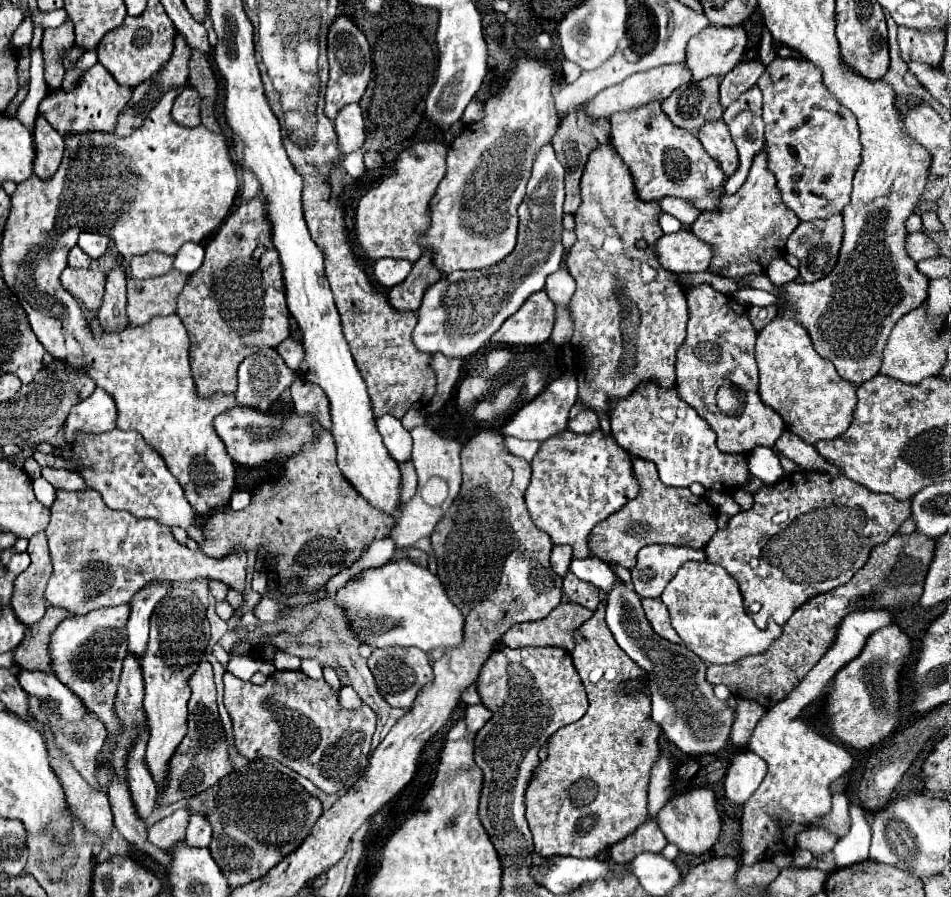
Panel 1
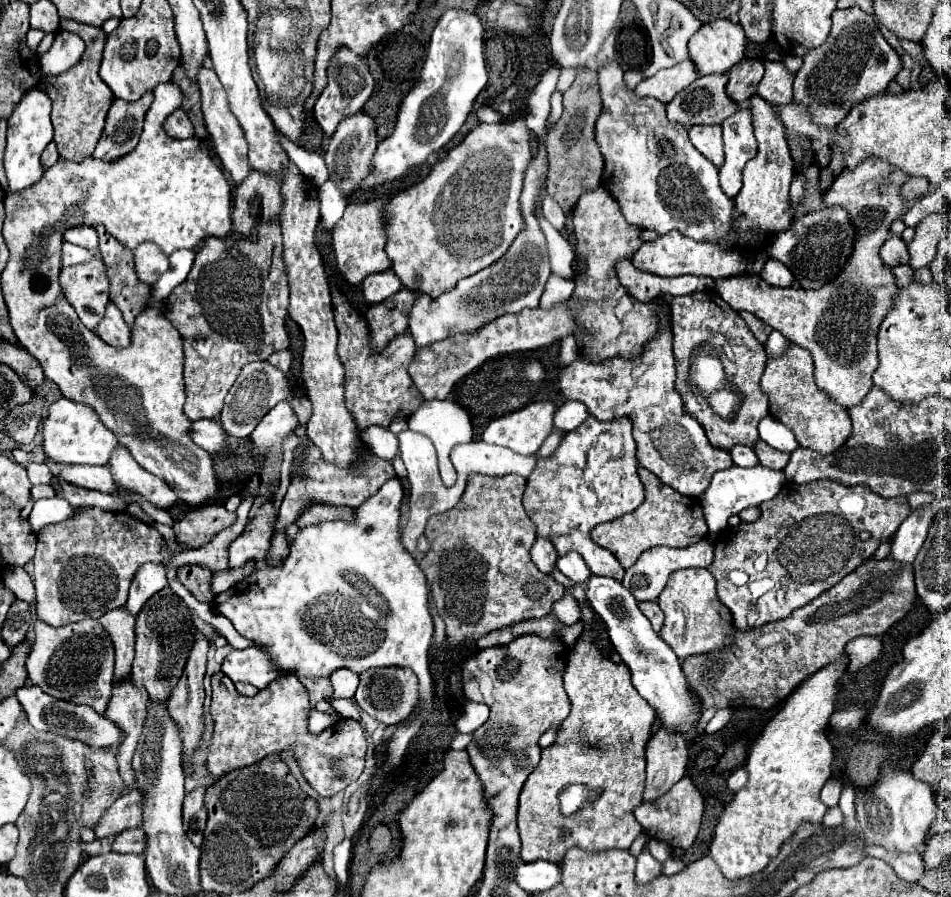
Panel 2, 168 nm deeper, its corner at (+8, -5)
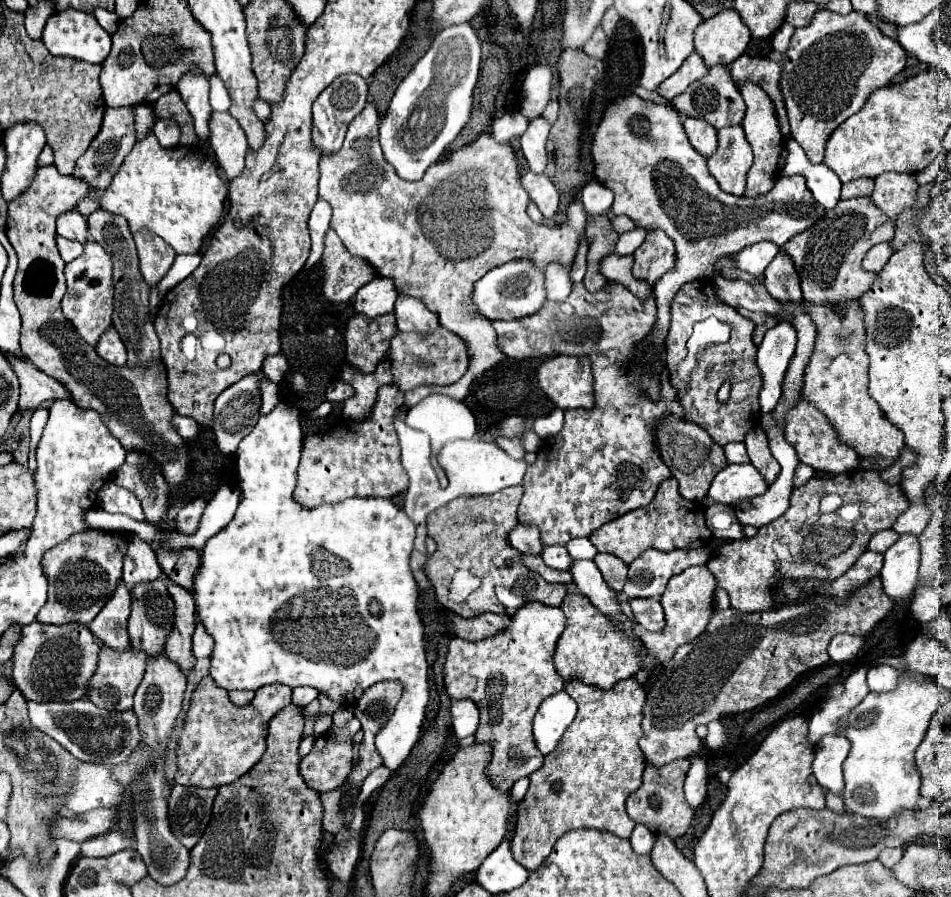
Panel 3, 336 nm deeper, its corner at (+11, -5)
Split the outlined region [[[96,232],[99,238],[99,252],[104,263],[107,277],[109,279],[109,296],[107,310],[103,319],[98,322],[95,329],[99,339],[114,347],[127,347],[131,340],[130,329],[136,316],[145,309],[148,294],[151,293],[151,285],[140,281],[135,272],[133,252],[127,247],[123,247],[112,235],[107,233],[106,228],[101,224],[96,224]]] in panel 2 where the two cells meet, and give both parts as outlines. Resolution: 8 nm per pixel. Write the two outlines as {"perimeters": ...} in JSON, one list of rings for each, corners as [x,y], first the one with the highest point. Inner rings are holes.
{"perimeters":[[[[96,224],[95,228],[99,238],[98,255],[101,256],[109,279],[110,300],[120,309],[124,322],[128,326],[132,326],[136,316],[145,309],[145,302],[147,302],[148,294],[151,293],[151,285],[138,279],[135,272],[133,252],[127,247],[123,247],[123,244],[120,244],[118,240],[108,234],[106,228],[101,226],[101,224]]],[[[108,300],[103,319],[95,329],[99,339],[114,347],[127,347],[131,340],[130,329],[131,326],[124,322],[120,309],[112,300]]]]}

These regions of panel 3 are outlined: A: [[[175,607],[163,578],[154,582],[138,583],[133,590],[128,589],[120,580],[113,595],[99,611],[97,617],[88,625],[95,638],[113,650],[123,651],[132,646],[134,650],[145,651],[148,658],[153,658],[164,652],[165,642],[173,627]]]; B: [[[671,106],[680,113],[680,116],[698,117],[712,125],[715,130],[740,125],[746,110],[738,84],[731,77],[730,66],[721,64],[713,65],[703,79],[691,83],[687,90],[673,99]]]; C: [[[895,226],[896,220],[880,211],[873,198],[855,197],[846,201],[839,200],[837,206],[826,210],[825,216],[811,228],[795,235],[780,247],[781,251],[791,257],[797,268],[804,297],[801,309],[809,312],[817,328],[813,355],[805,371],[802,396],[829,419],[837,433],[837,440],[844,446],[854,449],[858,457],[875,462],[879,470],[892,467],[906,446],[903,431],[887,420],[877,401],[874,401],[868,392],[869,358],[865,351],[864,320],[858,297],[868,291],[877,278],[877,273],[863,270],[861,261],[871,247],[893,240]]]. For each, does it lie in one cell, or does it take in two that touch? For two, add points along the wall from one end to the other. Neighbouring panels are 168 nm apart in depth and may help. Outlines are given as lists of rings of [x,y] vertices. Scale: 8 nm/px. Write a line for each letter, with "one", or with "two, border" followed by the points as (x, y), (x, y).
A: two, border (130, 590), (131, 604), (126, 624), (130, 645)
B: one
C: two, border (858, 298), (854, 298), (835, 308), (813, 304), (806, 299), (804, 300)

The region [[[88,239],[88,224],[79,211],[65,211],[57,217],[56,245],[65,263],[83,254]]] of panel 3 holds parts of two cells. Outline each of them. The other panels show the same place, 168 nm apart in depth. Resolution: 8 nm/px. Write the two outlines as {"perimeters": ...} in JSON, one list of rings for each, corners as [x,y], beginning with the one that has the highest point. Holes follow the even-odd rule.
{"perimeters":[[[[65,211],[57,217],[56,234],[84,244],[89,239],[88,224],[79,211]]],[[[56,234],[56,245],[65,263],[70,263],[77,259],[84,251],[84,244],[73,239],[66,239],[66,237],[58,234]]]]}

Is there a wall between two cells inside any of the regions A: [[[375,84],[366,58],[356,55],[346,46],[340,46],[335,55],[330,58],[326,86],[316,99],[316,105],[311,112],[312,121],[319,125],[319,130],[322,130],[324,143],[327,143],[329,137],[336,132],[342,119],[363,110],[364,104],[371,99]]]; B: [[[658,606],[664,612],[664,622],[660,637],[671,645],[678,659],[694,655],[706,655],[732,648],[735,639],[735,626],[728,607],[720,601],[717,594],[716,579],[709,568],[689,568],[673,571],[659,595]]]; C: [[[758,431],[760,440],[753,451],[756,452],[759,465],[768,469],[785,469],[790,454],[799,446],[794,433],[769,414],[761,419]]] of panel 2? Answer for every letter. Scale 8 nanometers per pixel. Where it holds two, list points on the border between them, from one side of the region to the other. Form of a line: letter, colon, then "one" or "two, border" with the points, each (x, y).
A: one
B: one
C: two, border (760, 440), (775, 448), (789, 454)

